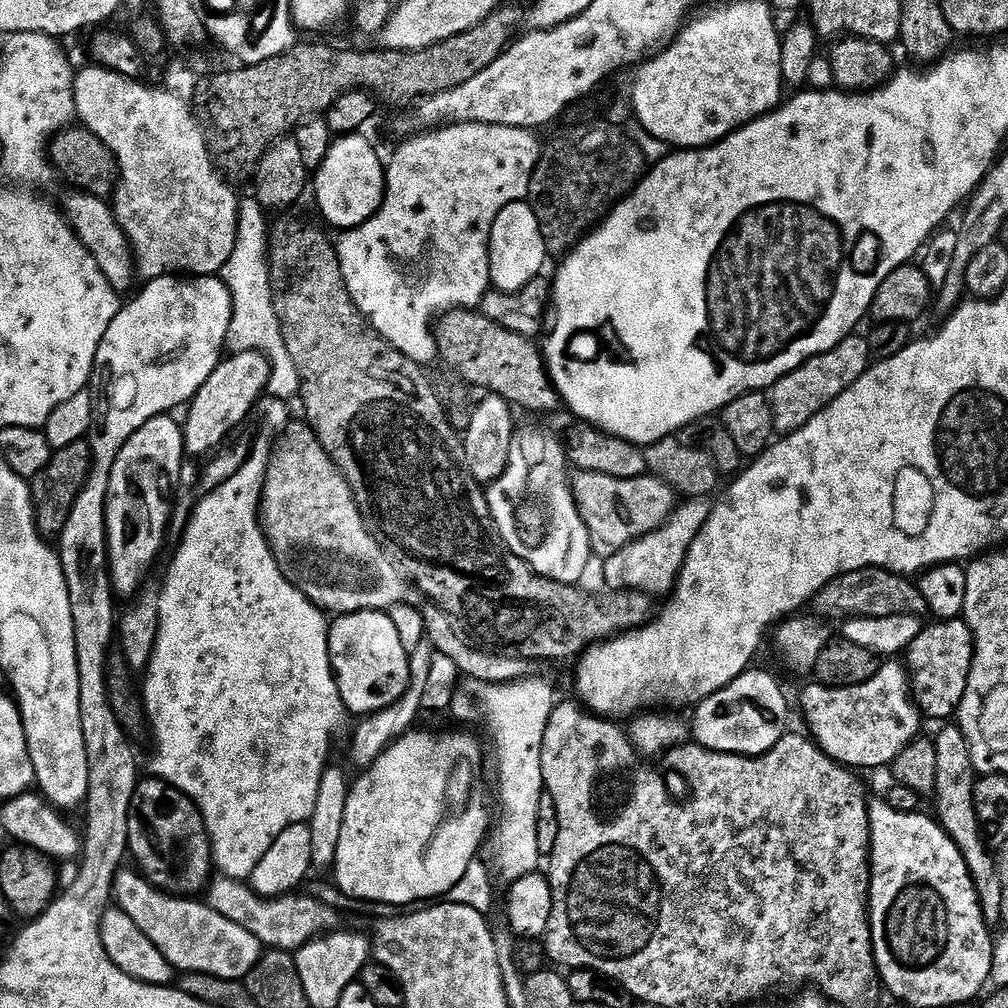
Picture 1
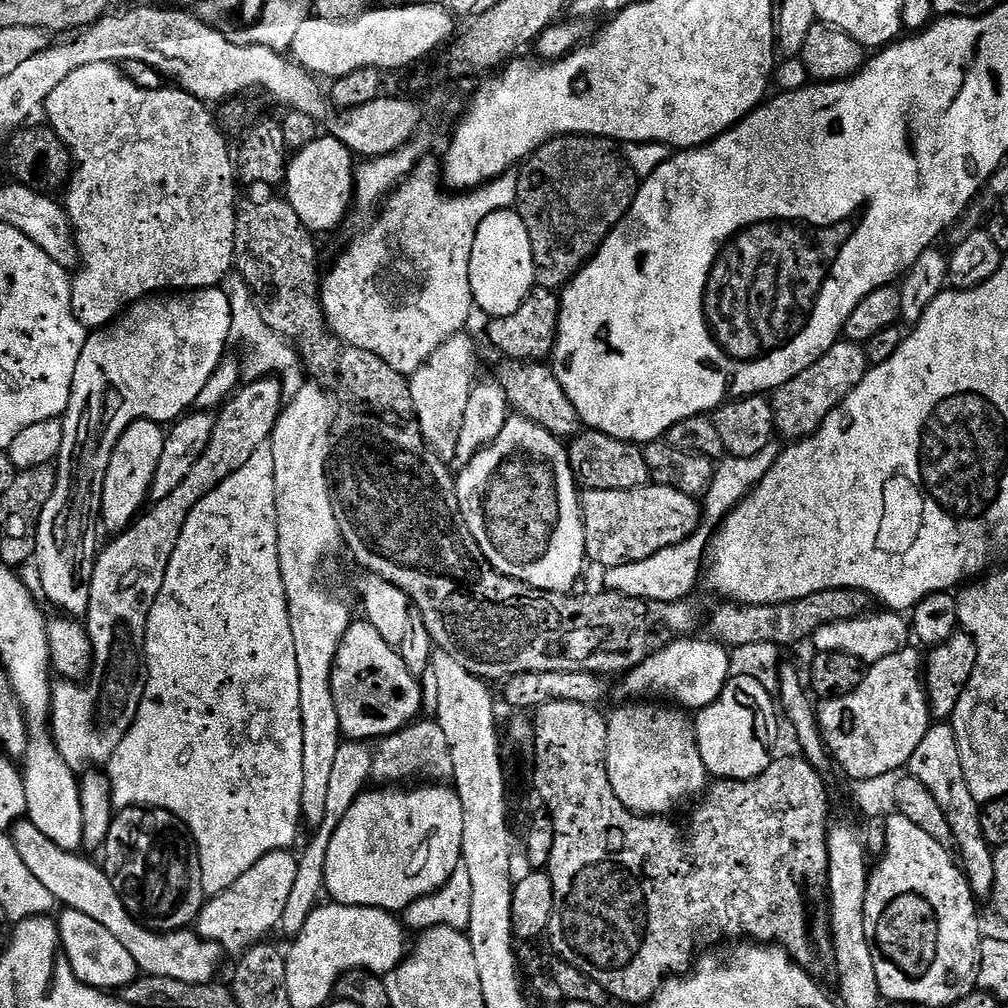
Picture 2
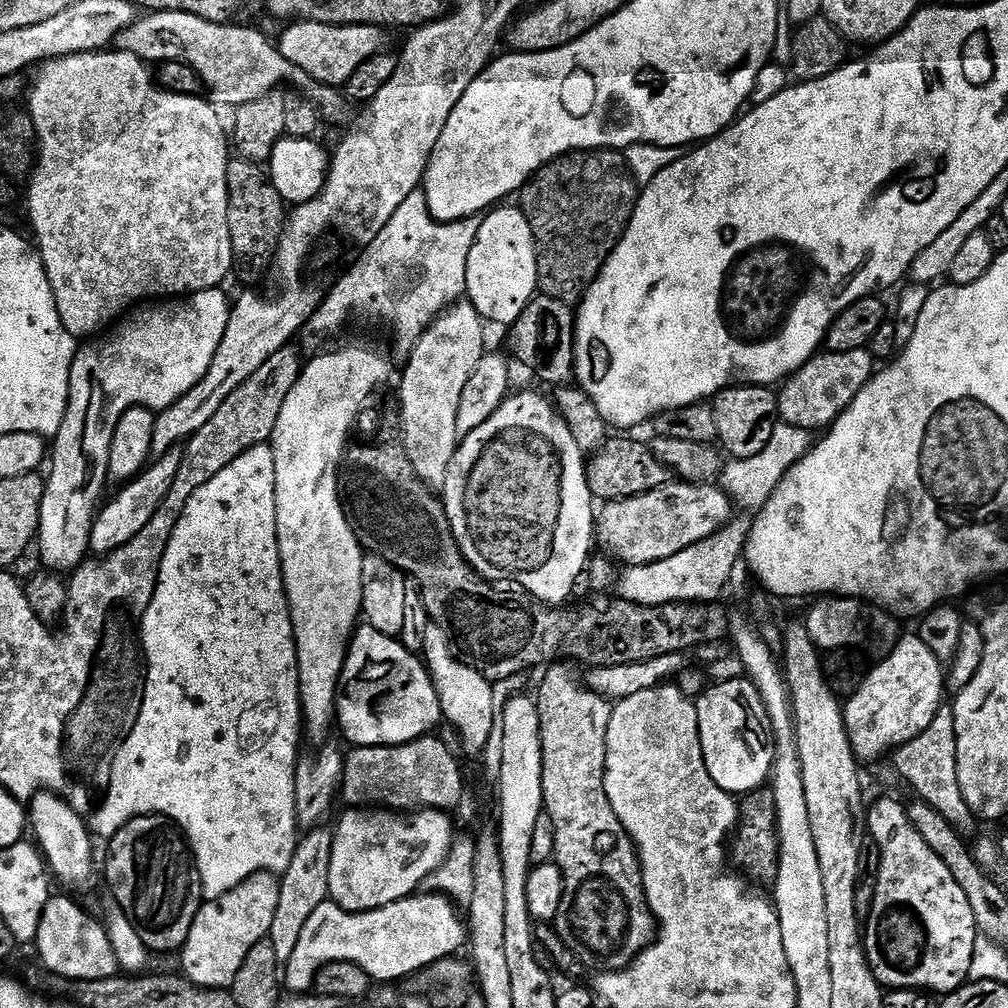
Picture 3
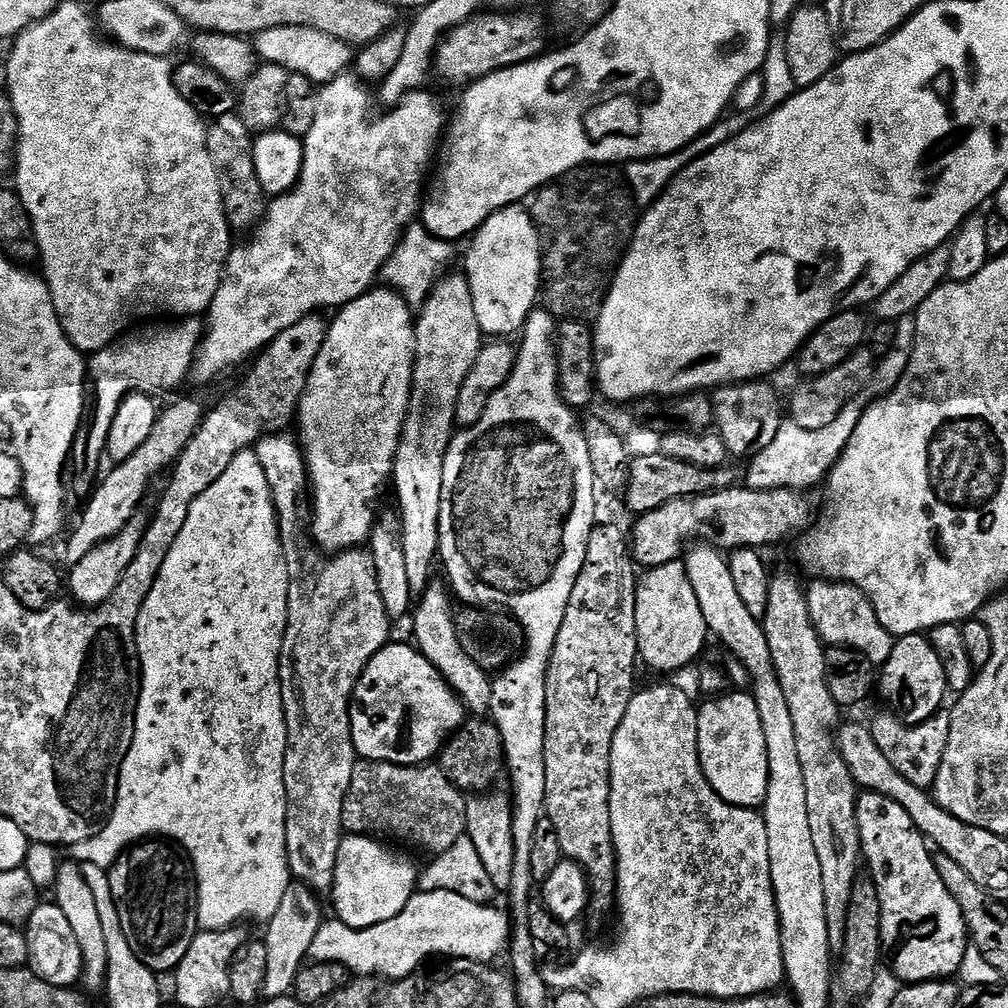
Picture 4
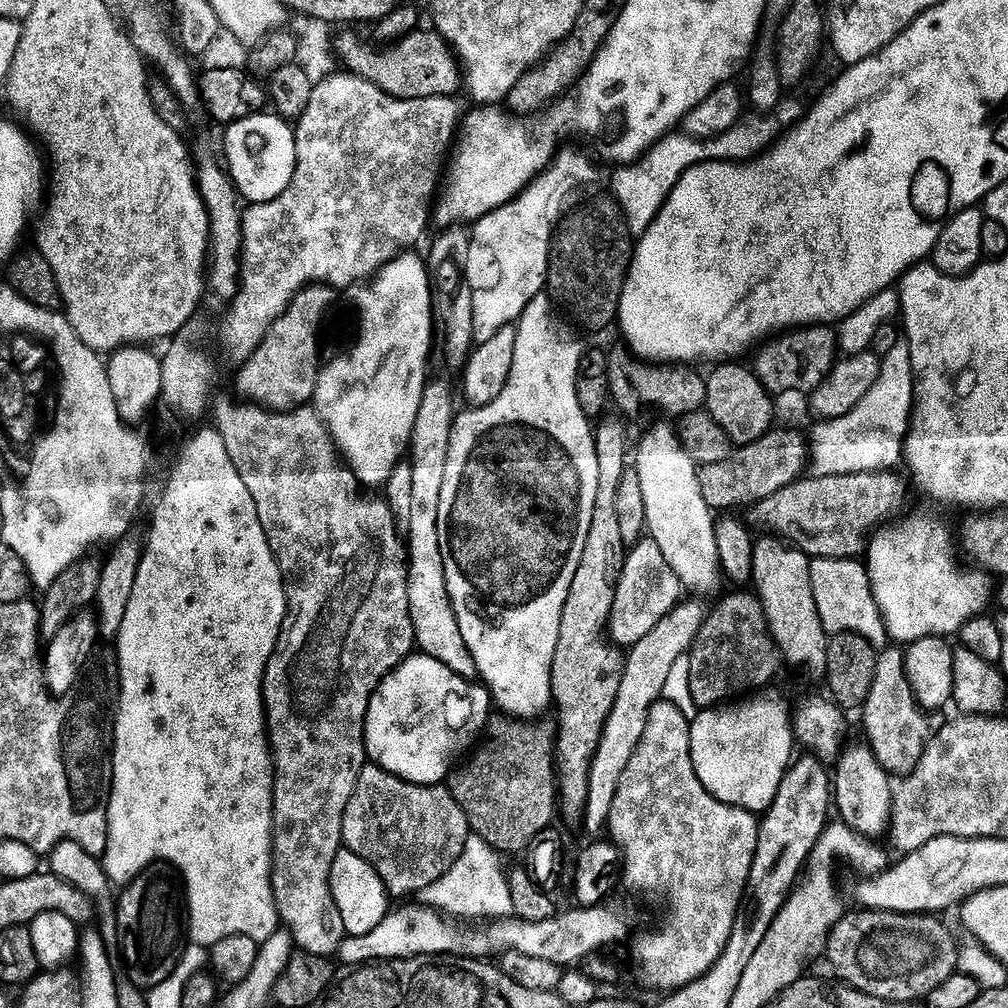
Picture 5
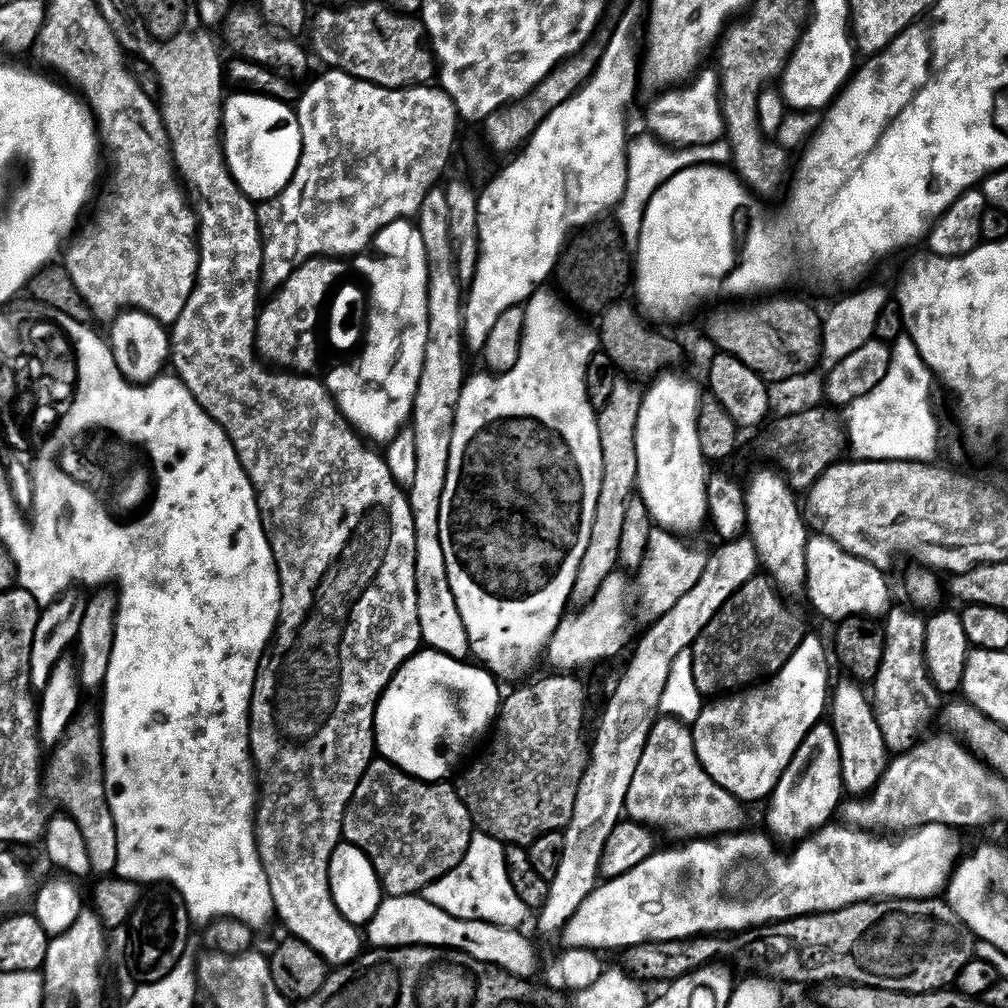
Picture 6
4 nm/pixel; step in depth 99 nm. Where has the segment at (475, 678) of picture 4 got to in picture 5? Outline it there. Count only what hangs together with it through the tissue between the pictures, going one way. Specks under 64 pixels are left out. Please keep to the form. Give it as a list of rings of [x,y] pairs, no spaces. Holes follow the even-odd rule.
[[[433,379],[422,394],[418,418],[410,441],[410,463],[414,474],[414,491],[410,494],[406,551],[408,553],[408,593],[410,614],[416,631],[416,644],[425,653],[437,656],[446,666],[468,678],[476,672],[476,663],[458,630],[458,618],[452,609],[442,562],[442,546],[438,542],[438,502],[442,498],[442,477],[446,474],[446,458],[450,448],[452,426],[458,407],[452,388],[444,380]]]

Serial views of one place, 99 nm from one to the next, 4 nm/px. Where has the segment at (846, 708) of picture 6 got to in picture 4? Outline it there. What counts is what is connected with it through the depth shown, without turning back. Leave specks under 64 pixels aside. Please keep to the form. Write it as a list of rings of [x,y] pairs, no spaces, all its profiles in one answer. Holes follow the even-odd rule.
[[[861,791],[856,802],[856,821],[861,833],[866,834],[866,858],[880,866],[880,873],[874,879],[881,900],[881,928],[900,928],[906,930],[906,950],[908,956],[900,958],[892,968],[916,968],[916,984],[927,980],[946,980],[955,977],[955,972],[964,964],[964,955],[970,952],[970,937],[958,902],[946,890],[942,878],[936,869],[933,853],[928,853],[927,843],[908,842],[903,835],[916,840],[921,839],[921,832],[911,820],[906,810],[882,794]]]

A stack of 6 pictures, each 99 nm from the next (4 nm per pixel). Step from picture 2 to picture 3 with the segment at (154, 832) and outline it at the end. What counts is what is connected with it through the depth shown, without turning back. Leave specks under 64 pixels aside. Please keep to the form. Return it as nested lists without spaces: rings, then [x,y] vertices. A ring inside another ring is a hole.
[[[140,816],[131,820],[116,836],[111,837],[108,861],[104,864],[104,876],[112,891],[115,907],[121,908],[130,918],[138,938],[147,944],[149,953],[179,953],[186,938],[190,938],[190,926],[198,918],[200,907],[206,903],[204,886],[200,880],[200,864],[197,863],[183,832],[166,816]]]

